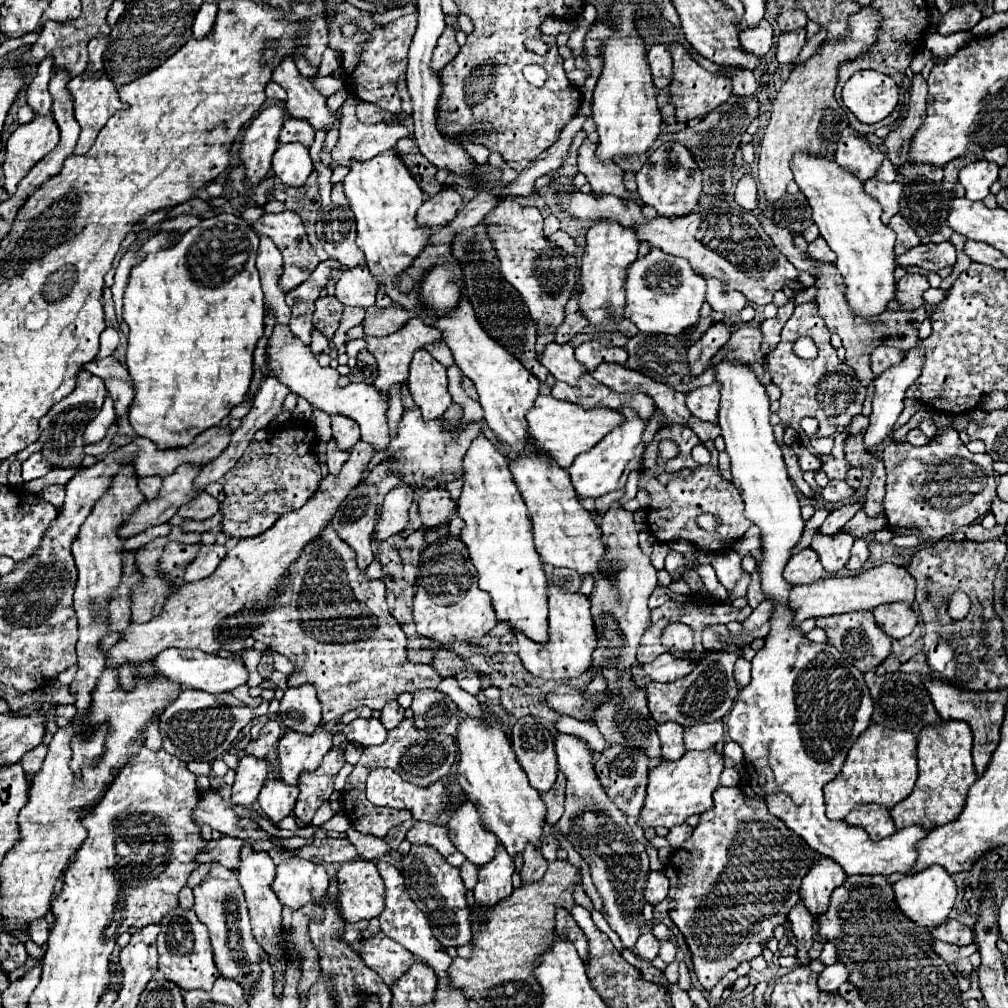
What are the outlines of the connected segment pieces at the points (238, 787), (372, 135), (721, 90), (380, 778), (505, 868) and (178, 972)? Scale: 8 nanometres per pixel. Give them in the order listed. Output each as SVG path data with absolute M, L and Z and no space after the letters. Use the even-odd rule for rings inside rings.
M245 756L239 760L237 766L237 776L233 782L233 804L241 804L241 806L249 806L257 800L257 794L261 790L261 786L267 780L267 772L271 768L269 758L251 758Z
M347 98L341 106L341 136L337 146L331 152L333 166L343 164L349 166L349 158L367 160L385 152L397 144L403 136L409 136L409 128L405 122L377 122L377 124L363 124L355 116L355 98Z
M671 42L669 52L673 56L673 80L669 84L669 104L675 106L677 122L687 122L691 118L699 118L699 116L711 112L713 108L717 108L719 104L723 104L729 98L731 80L727 76L707 72L703 66L699 66L689 56L689 52L679 42Z
M377 768L367 778L367 800L377 806L407 808L415 820L433 822L447 804L447 792L443 782L419 788L405 782L393 770Z
M497 844L497 854L493 862L487 862L485 866L479 866L479 880L475 884L475 900L483 906L493 906L499 900L507 898L513 890L511 876L515 872L513 856Z
M177 906L169 914L165 914L159 926L161 926L161 932L157 936L157 950L159 950L161 974L183 990L193 990L193 988L211 990L219 974L213 962L213 950L211 950L211 942L209 942L205 924L199 922L195 910Z

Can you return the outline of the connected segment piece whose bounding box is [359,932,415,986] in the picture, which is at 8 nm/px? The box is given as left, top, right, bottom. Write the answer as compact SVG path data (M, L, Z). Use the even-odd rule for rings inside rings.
M383 932L367 938L363 942L363 948L359 950L359 956L385 980L387 986L391 986L401 974L405 974L415 960L409 950L387 938Z

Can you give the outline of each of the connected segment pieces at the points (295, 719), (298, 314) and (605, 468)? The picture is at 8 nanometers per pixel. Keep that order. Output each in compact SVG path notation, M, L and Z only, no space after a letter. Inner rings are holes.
M311 684L289 688L281 698L279 716L285 728L313 734L321 724L321 702L315 696L315 688Z
M333 258L321 262L301 286L297 286L293 292L291 290L287 292L287 306L291 308L289 330L305 346L311 344L311 330L313 330L311 316L313 316L313 310L315 310L315 300L319 296L319 290L327 286L329 274L335 266L341 266L341 264Z
M619 408L621 414L625 414L625 424L609 432L593 450L577 456L573 460L573 466L569 468L571 482L575 486L575 492L579 498L601 498L603 494L609 494L613 490L623 490L629 472L637 466L637 462L643 458L643 440L641 434L645 430L645 422L631 410L631 408Z

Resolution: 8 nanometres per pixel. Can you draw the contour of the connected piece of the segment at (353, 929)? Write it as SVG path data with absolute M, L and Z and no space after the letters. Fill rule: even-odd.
M365 920L365 922L359 922L359 924L347 924L347 926L345 926L345 932L343 932L343 940L349 942L349 944L355 942L355 940L359 938L359 934L361 934L367 926L369 926L367 920Z

